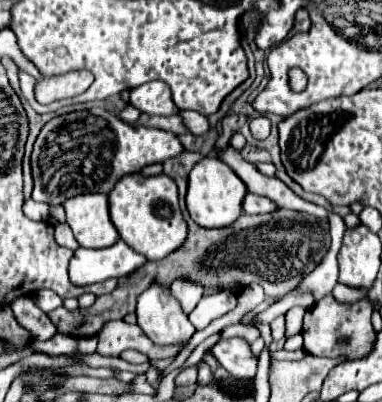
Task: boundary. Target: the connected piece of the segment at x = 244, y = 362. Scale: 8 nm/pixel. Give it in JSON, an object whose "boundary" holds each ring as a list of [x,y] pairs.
{"boundary":[[[233,337],[219,340],[210,352],[232,377],[250,379],[256,375],[258,359],[252,355],[246,339]]]}

